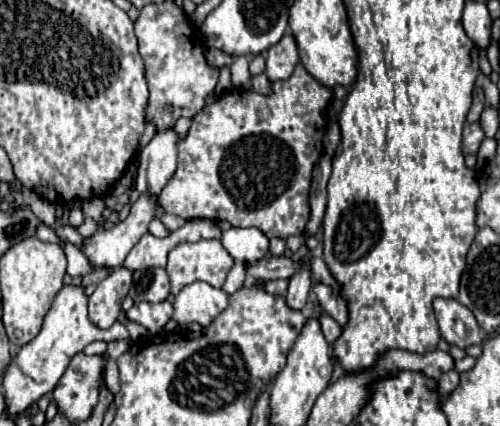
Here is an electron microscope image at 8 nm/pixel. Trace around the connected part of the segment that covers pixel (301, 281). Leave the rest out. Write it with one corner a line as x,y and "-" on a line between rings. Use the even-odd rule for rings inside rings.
303,267
297,275
293,275
289,279
289,289
287,289
287,305
295,311
305,309
307,303
307,295
309,295
309,287
311,287
311,277
309,277
309,267

